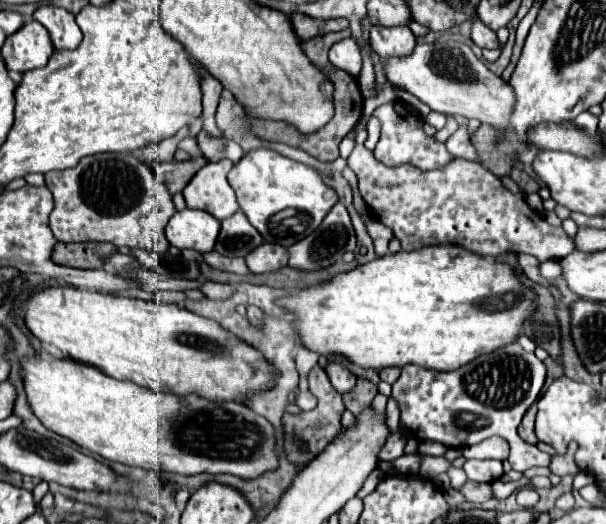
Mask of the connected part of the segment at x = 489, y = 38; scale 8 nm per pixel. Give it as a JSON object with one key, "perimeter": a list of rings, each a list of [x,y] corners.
{"perimeter":[[[472,17],[470,37],[478,47],[488,47],[488,49],[498,49],[500,47],[500,43],[496,39],[496,33],[490,27],[486,27],[484,23],[480,23],[478,17]]]}

